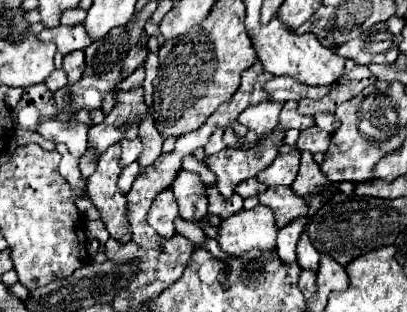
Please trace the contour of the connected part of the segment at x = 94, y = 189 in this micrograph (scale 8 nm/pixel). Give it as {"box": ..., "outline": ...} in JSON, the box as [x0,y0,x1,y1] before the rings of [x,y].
{"box":[88,142,128,242],"outline":[[[120,142],[112,144],[104,156],[100,156],[94,174],[88,178],[88,196],[94,206],[102,212],[102,222],[106,224],[112,238],[128,242],[128,202],[126,194],[118,188],[120,176]]]}

